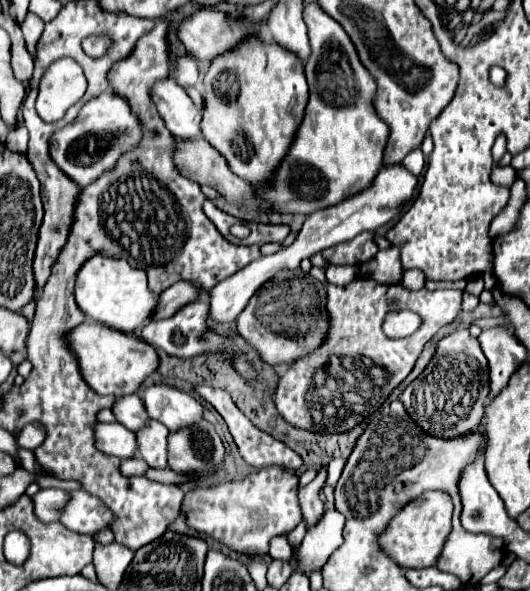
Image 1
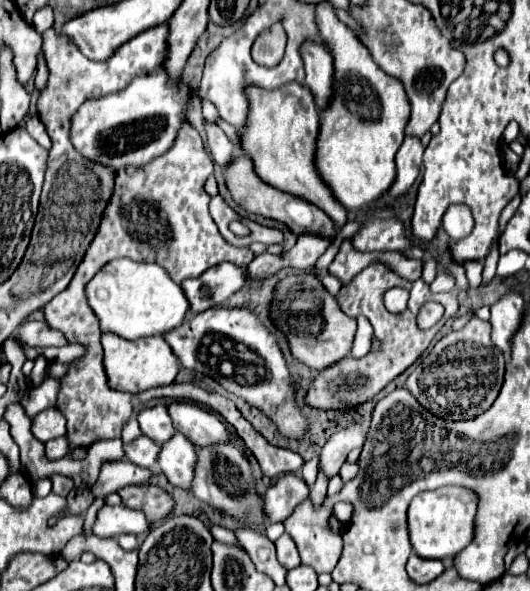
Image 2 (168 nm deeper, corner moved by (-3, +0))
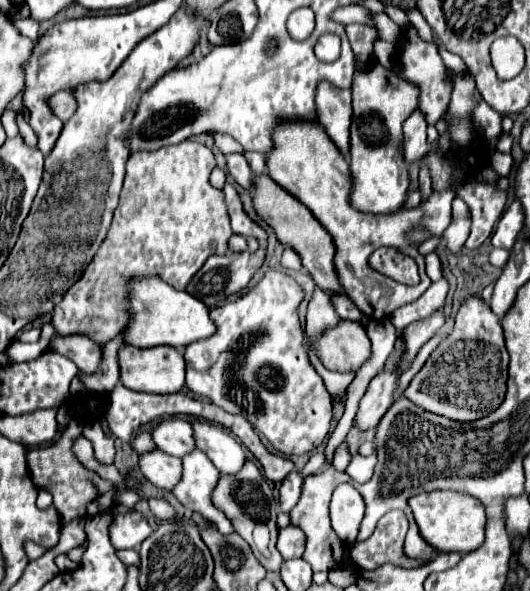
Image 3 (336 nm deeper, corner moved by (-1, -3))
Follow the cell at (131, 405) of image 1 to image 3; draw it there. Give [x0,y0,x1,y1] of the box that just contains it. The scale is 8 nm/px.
[152,418,196,458]

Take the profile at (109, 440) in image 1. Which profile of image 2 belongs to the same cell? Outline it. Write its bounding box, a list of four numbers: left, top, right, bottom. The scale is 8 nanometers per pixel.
[122,435,160,469]

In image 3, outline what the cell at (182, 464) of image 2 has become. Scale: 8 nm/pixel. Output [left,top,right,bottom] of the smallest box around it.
[174,450,234,534]

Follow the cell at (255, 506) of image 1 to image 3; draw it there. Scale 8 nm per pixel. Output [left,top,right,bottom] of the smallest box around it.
[280,470,302,512]

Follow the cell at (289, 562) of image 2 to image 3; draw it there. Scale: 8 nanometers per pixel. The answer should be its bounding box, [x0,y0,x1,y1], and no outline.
[278,526,304,560]

